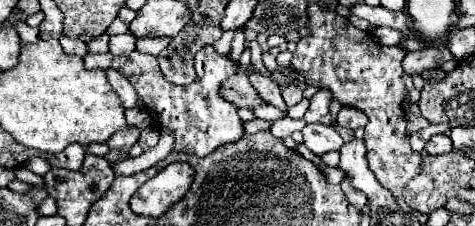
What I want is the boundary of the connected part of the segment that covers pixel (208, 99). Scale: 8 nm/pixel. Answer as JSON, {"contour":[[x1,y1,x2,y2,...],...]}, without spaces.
{"contour":[[205,46,195,54,195,72,197,78,189,86,175,86,175,84,165,84,165,78,159,70,157,58,151,54,141,54,133,50,131,56,113,56,111,52,107,54,87,54,85,58,85,68,87,70,107,70,115,68,119,70,135,88,139,98,143,100,143,106,157,114,157,124,159,128,167,128,175,136,175,148,185,150,187,154,195,154,199,158,211,154,215,148,237,142,243,136,243,122,237,116,237,108,229,102,225,102,219,96,221,82,227,80,237,72,237,66,227,58,215,52,213,46]]}

